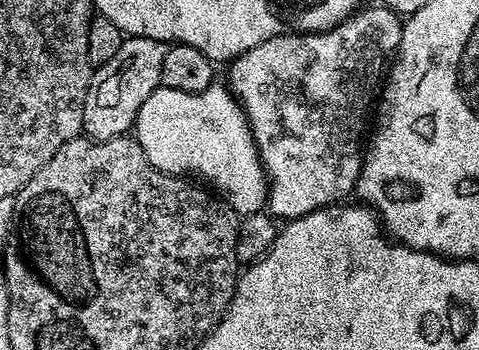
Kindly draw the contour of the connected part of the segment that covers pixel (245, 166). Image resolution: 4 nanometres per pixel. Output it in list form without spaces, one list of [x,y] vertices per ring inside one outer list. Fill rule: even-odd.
[[[224,84],[209,85],[202,93],[159,87],[139,107],[135,140],[143,147],[143,155],[159,171],[210,181],[205,183],[228,201],[238,215],[260,213],[266,208],[269,179],[257,154],[245,110]]]

